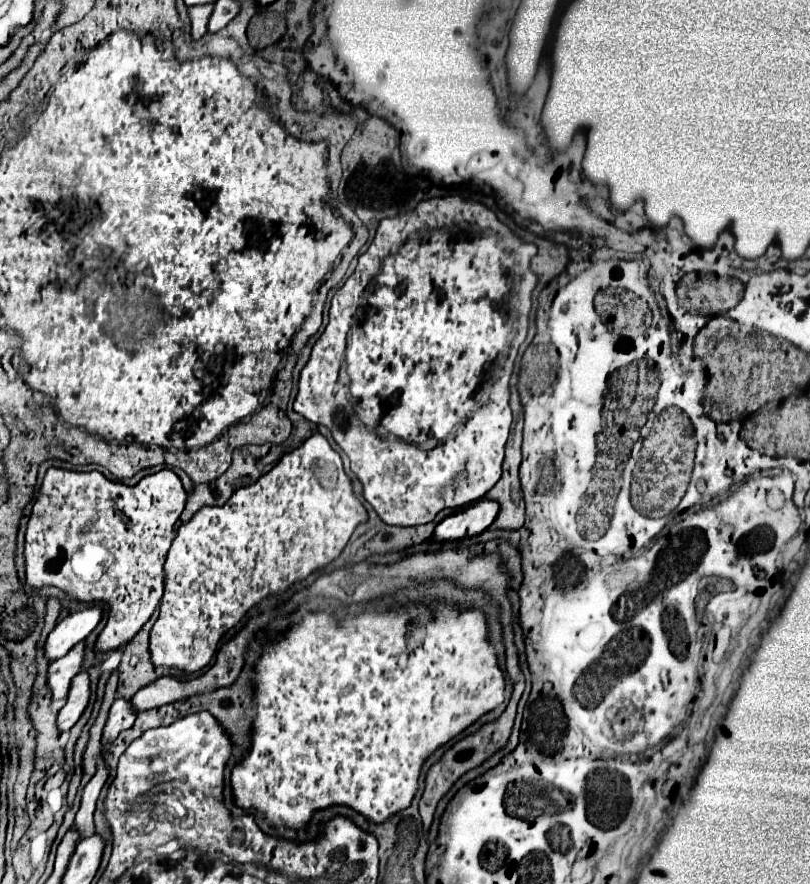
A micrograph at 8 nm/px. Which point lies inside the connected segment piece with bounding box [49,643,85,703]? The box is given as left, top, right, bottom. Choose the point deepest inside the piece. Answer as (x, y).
(61, 673)

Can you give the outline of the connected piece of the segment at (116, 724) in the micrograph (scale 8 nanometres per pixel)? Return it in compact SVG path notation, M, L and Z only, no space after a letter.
M117 697L109 711L109 719L107 719L107 725L103 731L103 743L111 743L121 731L129 729L135 721L135 715L137 715L137 711L133 711L131 701Z

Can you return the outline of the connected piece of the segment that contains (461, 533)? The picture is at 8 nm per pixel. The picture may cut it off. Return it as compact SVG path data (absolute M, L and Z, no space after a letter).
M481 499L479 503L465 507L465 511L455 511L453 515L445 517L437 525L433 539L453 541L453 539L477 535L493 523L493 519L497 517L497 511L499 511L497 503L489 503L489 499Z

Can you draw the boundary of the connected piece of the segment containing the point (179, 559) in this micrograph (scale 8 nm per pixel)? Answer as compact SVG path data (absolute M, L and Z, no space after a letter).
M315 433L299 449L287 453L259 481L237 489L223 507L203 507L197 511L195 517L177 531L165 563L165 595L161 599L161 615L151 629L149 649L153 665L175 667L187 673L201 671L215 655L219 639L263 597L279 595L315 569L331 563L343 551L351 533L367 513L357 497L351 497L351 481L343 471L339 453L331 449L323 435Z

